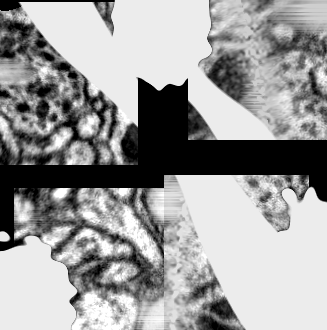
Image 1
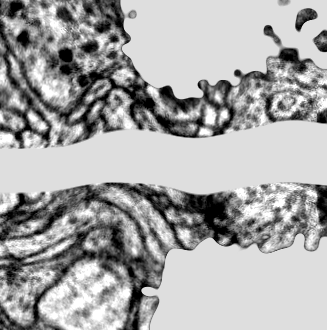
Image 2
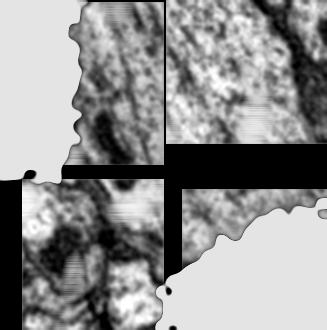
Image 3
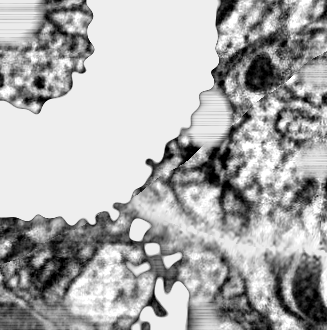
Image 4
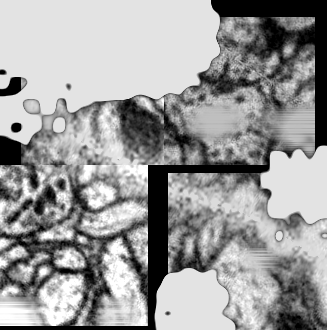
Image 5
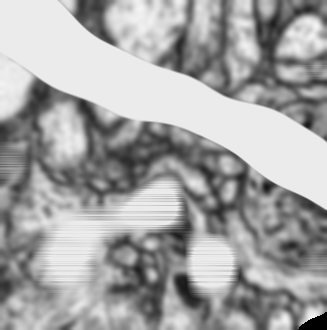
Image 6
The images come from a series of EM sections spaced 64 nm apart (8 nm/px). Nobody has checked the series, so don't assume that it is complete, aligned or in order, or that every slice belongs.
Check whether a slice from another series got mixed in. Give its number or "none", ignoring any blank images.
3

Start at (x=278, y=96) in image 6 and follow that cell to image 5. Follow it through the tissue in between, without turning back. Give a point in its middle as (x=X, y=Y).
(x=116, y=219)

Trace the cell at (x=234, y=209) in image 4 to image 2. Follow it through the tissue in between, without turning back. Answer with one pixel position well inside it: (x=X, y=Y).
(x=224, y=238)

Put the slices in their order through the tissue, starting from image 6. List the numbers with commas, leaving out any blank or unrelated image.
6, 5, 1, 2, 4

